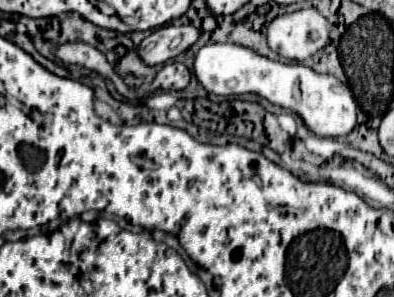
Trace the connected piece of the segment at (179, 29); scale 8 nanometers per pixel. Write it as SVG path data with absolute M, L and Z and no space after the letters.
M162 26L154 30L148 38L142 40L138 54L148 66L164 64L166 60L172 60L186 50L198 40L200 30L194 26Z

